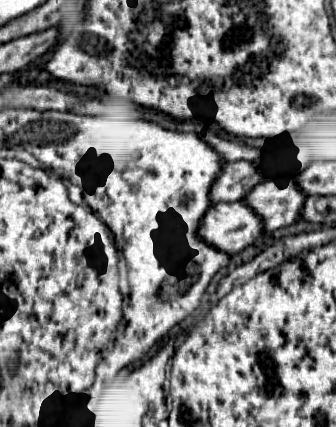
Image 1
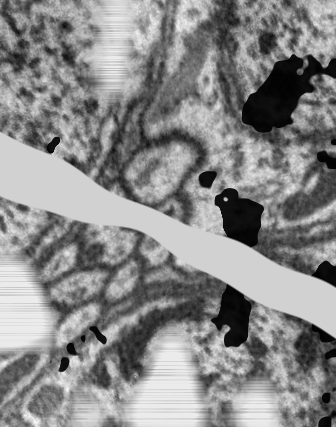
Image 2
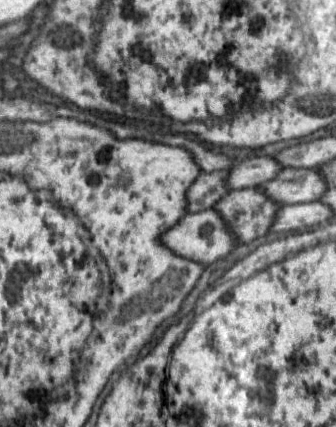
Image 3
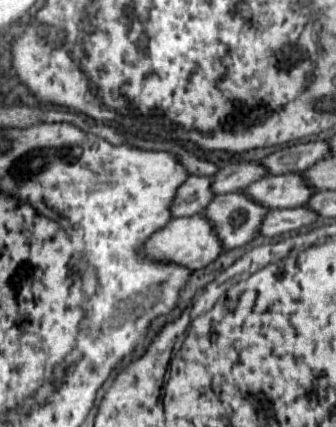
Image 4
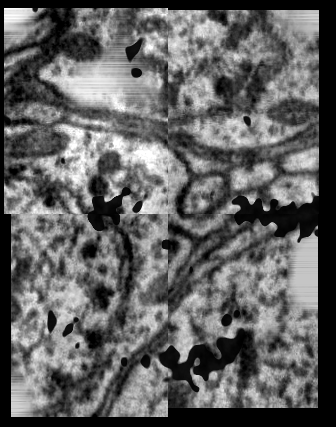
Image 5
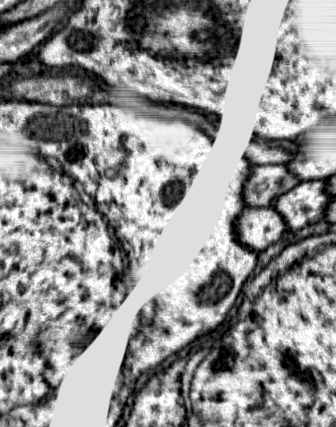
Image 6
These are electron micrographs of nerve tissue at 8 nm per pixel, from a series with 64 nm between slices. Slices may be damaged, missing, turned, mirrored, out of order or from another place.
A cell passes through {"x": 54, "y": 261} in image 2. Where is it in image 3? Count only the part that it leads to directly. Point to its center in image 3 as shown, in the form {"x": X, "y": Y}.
{"x": 292, "y": 218}

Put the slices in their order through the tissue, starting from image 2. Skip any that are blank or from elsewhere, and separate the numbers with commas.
2, 4, 3, 5, 1, 6

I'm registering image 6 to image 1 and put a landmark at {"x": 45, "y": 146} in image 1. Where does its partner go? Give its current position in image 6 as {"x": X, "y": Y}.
{"x": 41, "y": 144}

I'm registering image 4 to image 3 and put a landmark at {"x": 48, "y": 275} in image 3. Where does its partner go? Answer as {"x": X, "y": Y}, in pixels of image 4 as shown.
{"x": 48, "y": 275}

